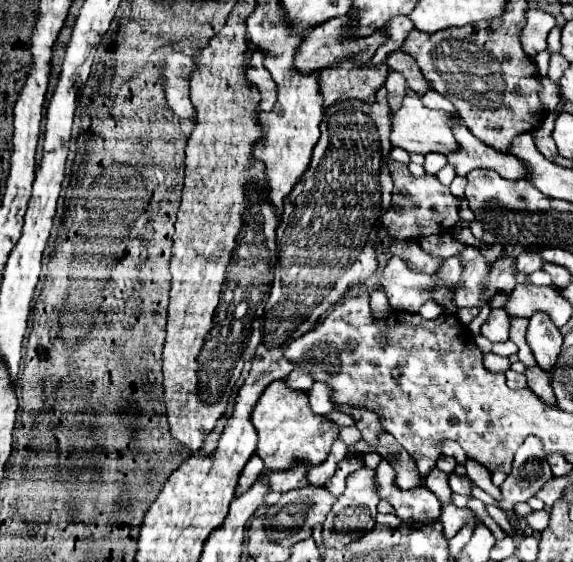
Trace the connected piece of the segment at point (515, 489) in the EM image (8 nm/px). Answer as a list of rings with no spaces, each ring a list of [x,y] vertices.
[[[529,436],[515,454],[511,474],[499,486],[501,500],[497,502],[497,508],[501,508],[507,518],[511,518],[515,504],[527,502],[531,496],[535,496],[551,476],[553,474],[545,462],[541,440]]]

